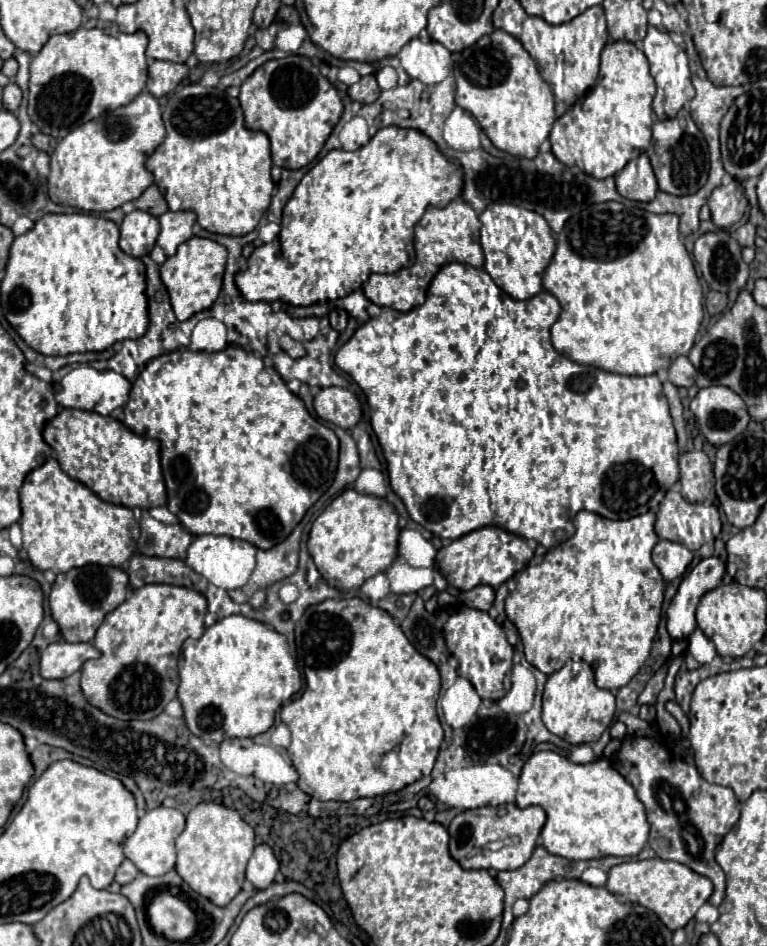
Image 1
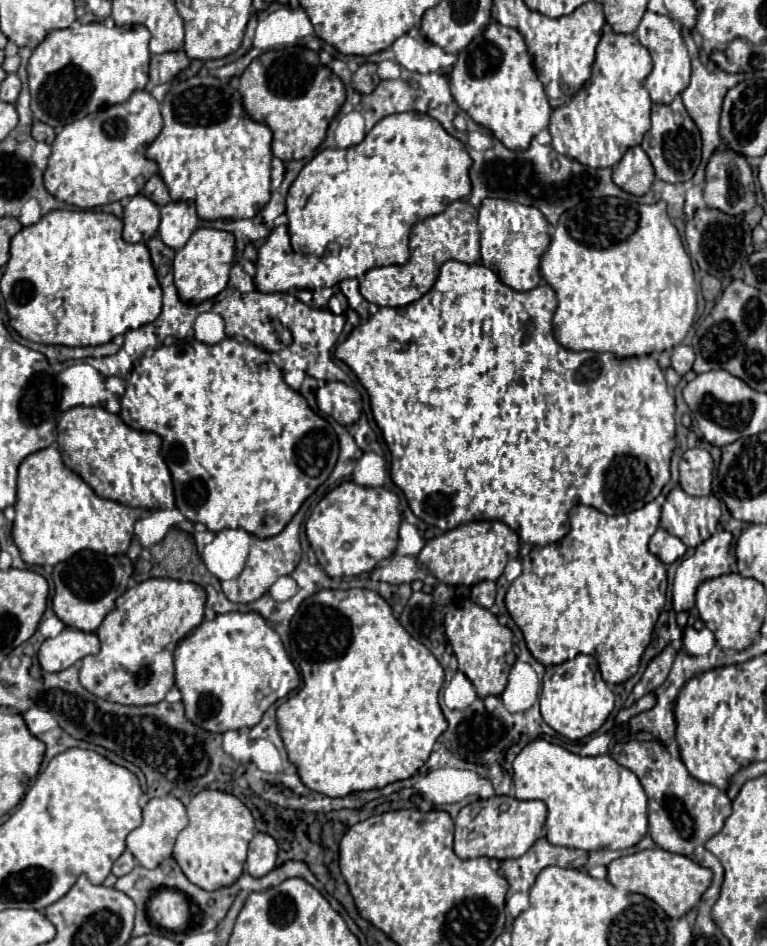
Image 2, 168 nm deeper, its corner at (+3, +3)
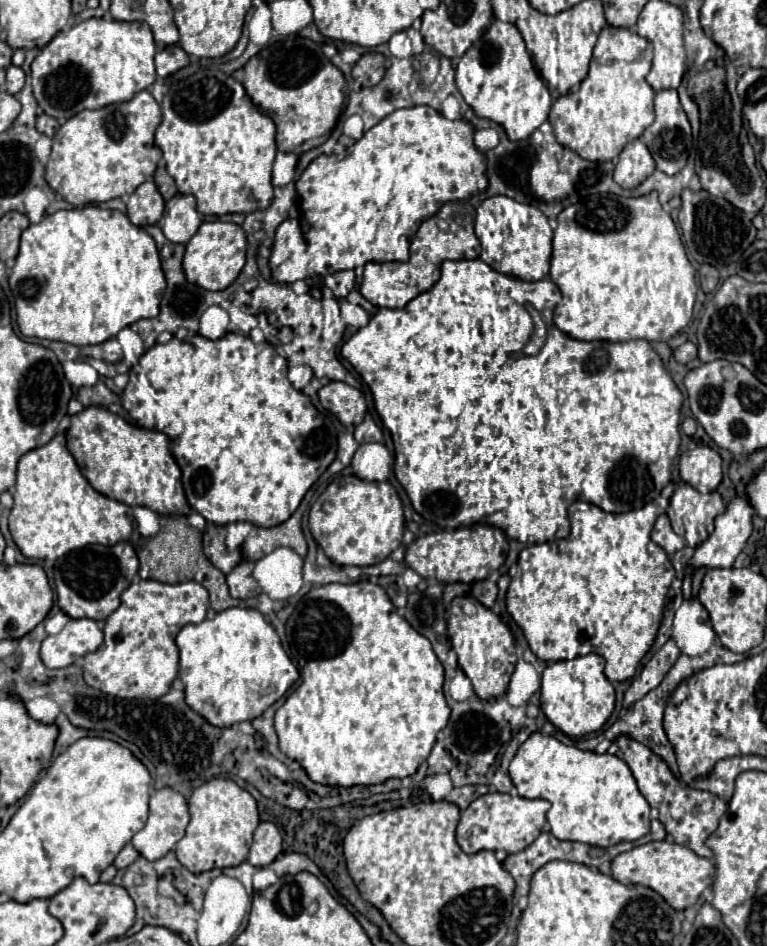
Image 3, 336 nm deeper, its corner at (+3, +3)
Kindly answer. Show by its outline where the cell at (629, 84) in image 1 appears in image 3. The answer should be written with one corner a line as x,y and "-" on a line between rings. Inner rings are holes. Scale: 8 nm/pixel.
607,25
597,39
587,77
575,91
561,95
551,105
549,123
557,141
587,161
613,161
621,149
641,137
653,123
655,91
645,81
651,69
651,41
633,29

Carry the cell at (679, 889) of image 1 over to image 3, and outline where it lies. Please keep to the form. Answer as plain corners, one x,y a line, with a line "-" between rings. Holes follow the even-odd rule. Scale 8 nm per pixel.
663,839
663,841
651,841
645,845
633,847
631,851
617,855
611,865
611,877
625,885
635,883
635,885
651,887
653,891
661,893
661,897
665,897
665,901
669,901
673,909
683,911
699,899
699,895
707,885
713,883
715,865
713,861
695,855
695,851
691,851
689,847

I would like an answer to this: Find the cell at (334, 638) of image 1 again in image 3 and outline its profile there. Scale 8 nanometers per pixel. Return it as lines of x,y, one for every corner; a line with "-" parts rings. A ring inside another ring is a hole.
367,579
357,583
331,583
323,587
313,587
295,607
291,617
287,619
287,641
291,659
295,661
299,673
301,673
301,685
287,697
287,701
277,709
275,713
275,731
279,735
279,747
281,751
293,759
299,761
301,767
307,771
307,775
323,785
339,785
339,787
351,787
351,785
375,785
383,783
393,777
411,777
415,775
417,767
429,757
437,733
447,725
449,721
449,705
443,695
443,665
439,663
437,655
433,653
433,647
427,637
423,637
419,631
415,631
395,609
383,587
369,583

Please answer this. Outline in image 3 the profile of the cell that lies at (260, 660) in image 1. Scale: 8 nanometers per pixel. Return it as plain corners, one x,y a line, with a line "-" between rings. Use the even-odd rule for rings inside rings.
231,607
213,619
185,625
177,635
177,647
181,653
179,677
185,683
185,701
217,727
253,721
281,699
299,677
297,667
281,647
279,635
257,609

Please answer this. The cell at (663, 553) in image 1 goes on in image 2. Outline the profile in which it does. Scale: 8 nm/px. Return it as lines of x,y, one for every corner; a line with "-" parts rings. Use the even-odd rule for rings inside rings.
657,529
649,541
649,551
657,555
665,565
671,565
685,555
687,547
683,545
681,539
669,535
665,529

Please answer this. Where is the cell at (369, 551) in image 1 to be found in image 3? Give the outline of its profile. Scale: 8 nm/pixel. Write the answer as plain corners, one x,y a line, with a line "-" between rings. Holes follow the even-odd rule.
355,475
335,477
309,511
309,529
325,555
339,565
377,565
401,545
403,507
391,483
363,481

